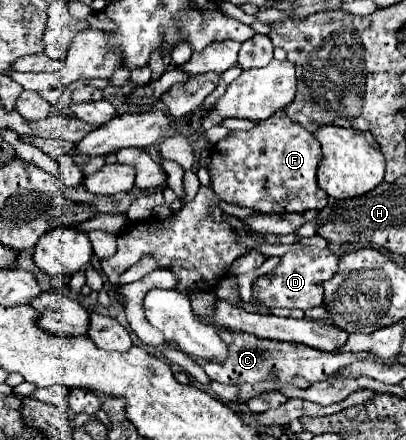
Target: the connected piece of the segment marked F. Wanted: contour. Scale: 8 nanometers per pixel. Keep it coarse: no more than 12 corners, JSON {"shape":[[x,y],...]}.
{"shape":[[279,110],[211,148],[211,188],[261,214],[321,210],[315,136]]}

